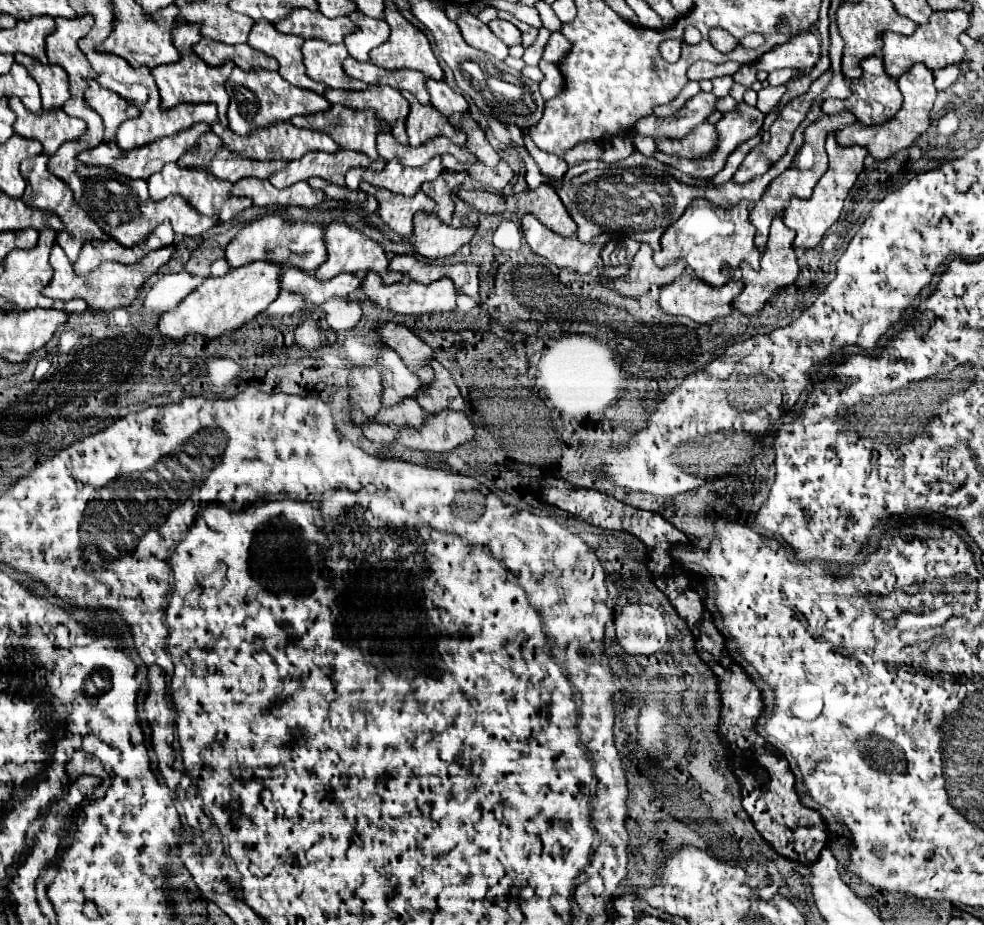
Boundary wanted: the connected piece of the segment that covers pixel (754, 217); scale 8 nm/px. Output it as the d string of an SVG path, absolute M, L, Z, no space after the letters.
M842 112L842 114L832 114L832 116L822 116L820 120L816 120L814 124L810 124L804 132L804 144L802 148L796 152L790 168L786 172L782 172L776 180L772 180L772 184L766 188L762 200L758 204L752 206L752 212L750 212L750 222L756 226L756 238L754 238L754 244L758 250L764 250L766 244L768 244L768 230L770 230L770 222L774 220L776 214L780 214L788 202L796 196L796 198L802 198L802 200L808 200L810 194L812 194L812 188L816 186L816 182L820 180L820 176L828 170L828 156L826 156L826 150L824 150L824 142L826 142L826 136L830 132L836 132L840 128L846 128L850 126L852 122L856 122L854 114L850 112Z

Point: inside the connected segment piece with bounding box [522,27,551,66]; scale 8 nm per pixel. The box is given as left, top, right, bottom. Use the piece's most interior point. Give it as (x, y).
(532, 55)

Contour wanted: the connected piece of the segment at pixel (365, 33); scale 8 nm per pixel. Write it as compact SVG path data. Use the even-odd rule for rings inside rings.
M362 12L350 14L350 20L358 26L358 30L344 38L348 54L358 62L368 62L368 52L386 42L386 38L390 36L390 28L384 20L366 18L366 14Z

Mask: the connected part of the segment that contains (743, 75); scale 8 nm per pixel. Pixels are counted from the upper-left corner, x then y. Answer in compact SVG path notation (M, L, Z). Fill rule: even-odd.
M748 64L748 66L740 66L740 70L734 74L736 82L742 82L744 86L752 86L756 82L756 66Z

